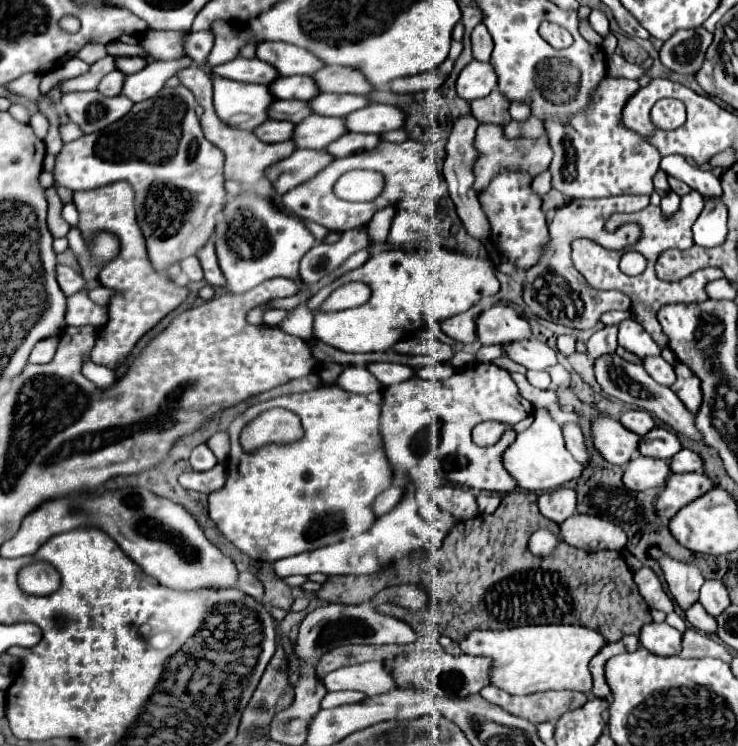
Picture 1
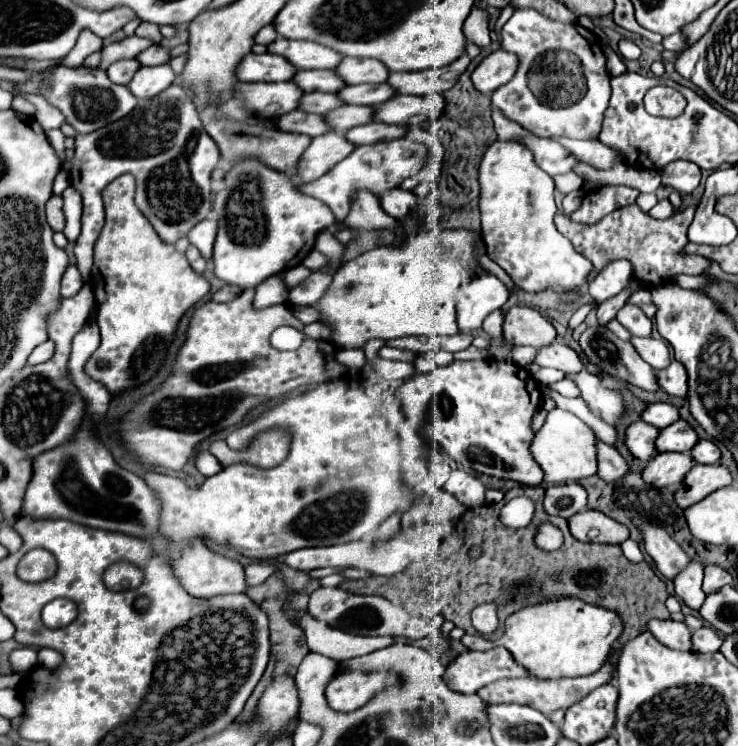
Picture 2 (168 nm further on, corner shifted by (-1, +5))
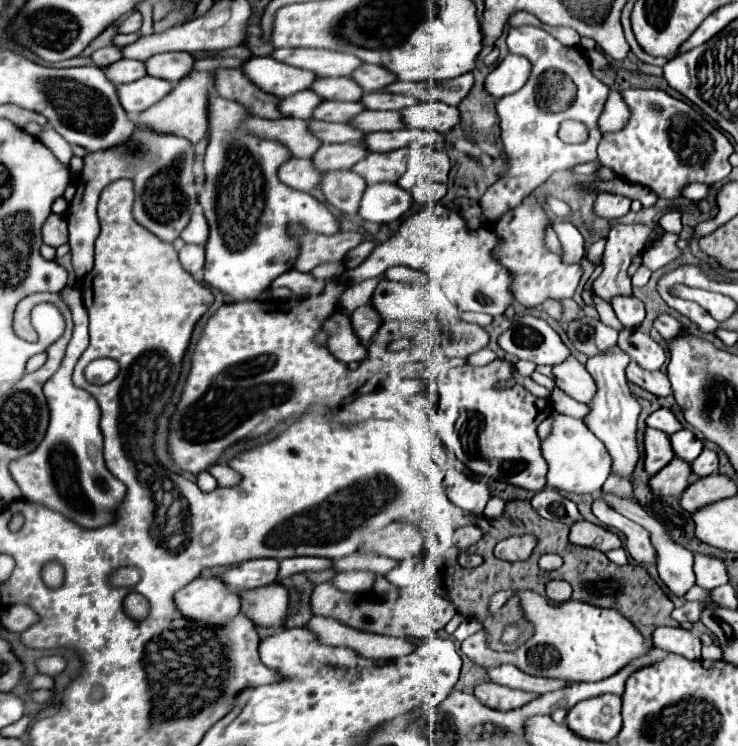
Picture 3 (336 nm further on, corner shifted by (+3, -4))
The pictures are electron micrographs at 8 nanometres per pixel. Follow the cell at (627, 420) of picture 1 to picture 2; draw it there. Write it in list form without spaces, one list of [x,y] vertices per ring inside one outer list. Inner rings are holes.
[[[650,403],[642,413],[640,419],[646,423],[652,423],[658,429],[668,427],[678,419],[678,409],[670,403]]]

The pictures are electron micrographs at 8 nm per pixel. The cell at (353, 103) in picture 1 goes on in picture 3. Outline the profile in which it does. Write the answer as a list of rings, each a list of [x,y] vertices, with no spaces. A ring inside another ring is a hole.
[[[372,92],[362,96],[362,104],[368,110],[402,110],[408,108],[412,104],[416,104],[418,100],[408,98],[408,96],[398,96],[398,94],[382,94],[382,92]]]

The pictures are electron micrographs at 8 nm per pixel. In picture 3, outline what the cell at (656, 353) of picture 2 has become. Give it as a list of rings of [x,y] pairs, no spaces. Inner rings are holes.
[[[622,330],[618,338],[618,346],[632,358],[636,360],[644,370],[660,370],[662,364],[666,362],[666,352],[664,348],[654,342],[648,334],[640,330]]]

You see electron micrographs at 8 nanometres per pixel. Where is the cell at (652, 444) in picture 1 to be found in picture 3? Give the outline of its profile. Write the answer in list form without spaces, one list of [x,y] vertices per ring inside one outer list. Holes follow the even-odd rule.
[[[680,430],[680,432],[672,434],[670,440],[672,440],[672,448],[674,448],[676,456],[686,462],[694,462],[704,448],[702,442],[690,430]]]

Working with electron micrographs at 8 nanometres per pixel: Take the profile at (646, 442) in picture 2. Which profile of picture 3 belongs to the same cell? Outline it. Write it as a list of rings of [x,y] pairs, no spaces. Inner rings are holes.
[[[648,428],[644,434],[644,448],[646,448],[646,470],[650,476],[654,476],[674,458],[670,436],[662,430]]]

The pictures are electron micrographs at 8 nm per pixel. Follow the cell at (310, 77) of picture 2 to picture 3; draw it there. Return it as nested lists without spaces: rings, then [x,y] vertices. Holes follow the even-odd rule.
[[[350,76],[348,78],[318,78],[312,84],[312,90],[324,100],[358,102],[364,96],[364,90]]]

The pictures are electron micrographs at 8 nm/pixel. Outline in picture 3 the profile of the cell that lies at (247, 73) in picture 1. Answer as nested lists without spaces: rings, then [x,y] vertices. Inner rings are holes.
[[[270,56],[248,60],[244,64],[244,72],[248,72],[248,76],[252,76],[252,82],[260,84],[264,92],[276,92],[276,96],[280,98],[292,96],[300,90],[308,90],[318,78],[310,70],[282,64]]]

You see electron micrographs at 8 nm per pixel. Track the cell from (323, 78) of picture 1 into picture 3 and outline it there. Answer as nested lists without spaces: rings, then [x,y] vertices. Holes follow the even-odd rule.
[[[362,64],[354,74],[352,78],[364,88],[364,92],[374,92],[374,90],[382,90],[384,86],[392,84],[396,80],[396,76],[382,68],[382,66],[376,66],[376,64]]]

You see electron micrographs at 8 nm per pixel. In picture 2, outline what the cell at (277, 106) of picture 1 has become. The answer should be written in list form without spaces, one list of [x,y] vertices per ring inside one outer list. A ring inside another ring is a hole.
[[[304,93],[298,109],[306,113],[316,113],[316,115],[326,115],[328,111],[340,107],[340,99],[336,99],[334,93]]]

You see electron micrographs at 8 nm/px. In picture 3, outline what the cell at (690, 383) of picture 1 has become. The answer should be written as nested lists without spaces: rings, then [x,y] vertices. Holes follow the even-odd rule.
[[[636,362],[628,364],[626,378],[628,378],[628,382],[634,382],[640,388],[644,388],[644,390],[656,394],[656,396],[668,396],[672,392],[670,390],[670,380],[668,380],[666,374],[662,374],[660,370],[658,372],[648,372],[648,370],[640,368]]]

